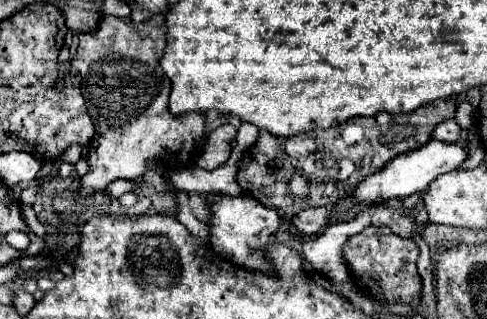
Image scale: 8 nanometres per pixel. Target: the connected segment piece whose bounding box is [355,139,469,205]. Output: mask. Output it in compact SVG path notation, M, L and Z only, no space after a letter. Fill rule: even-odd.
M429 139L427 145L391 159L391 163L387 163L387 167L383 167L383 171L377 171L377 173L369 175L363 183L357 185L355 197L361 205L373 205L373 203L385 203L389 199L397 199L397 197L399 199L409 197L417 191L425 191L435 177L457 169L467 159L467 153L469 153L467 147Z

